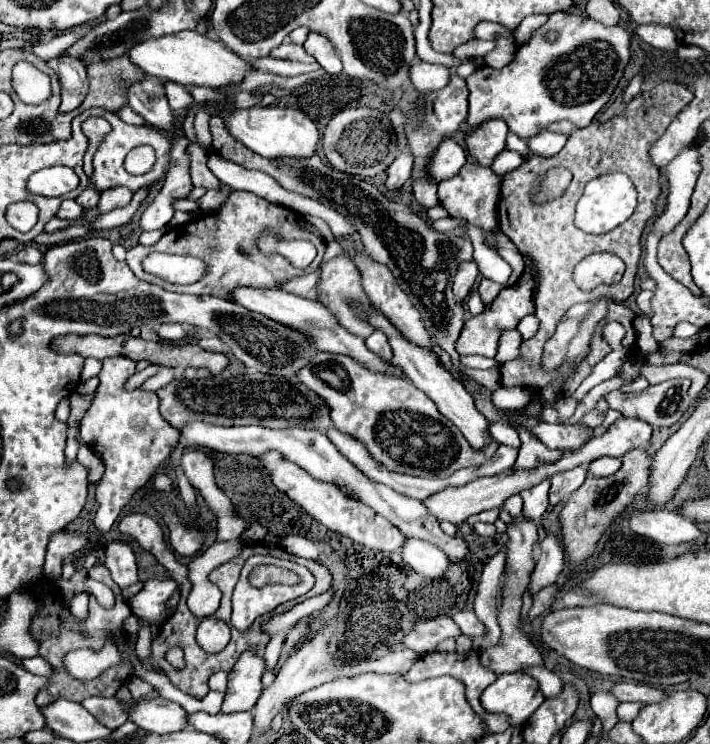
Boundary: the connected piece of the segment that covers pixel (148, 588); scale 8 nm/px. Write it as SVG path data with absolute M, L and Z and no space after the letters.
M149 579L142 590L129 600L132 614L138 618L146 618L150 624L164 618L166 600L176 590L176 582L172 579Z

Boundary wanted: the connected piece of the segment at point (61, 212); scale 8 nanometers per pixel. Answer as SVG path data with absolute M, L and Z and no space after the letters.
M62 200L56 216L58 216L58 218L78 218L78 216L82 216L84 212L86 212L86 210L84 210L82 206L78 206L76 200Z

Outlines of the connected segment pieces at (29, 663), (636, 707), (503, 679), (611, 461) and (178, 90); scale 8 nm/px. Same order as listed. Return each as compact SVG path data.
M40 656L23 659L21 664L25 670L33 674L45 676L47 678L53 675L52 666Z
M624 703L618 706L618 717L623 722L632 722L638 715L643 703Z
M526 672L500 674L482 694L482 706L488 712L502 712L512 718L512 726L524 724L544 702L538 682Z
M604 456L604 458L598 458L598 460L594 460L594 462L588 464L588 474L602 478L602 476L614 474L618 468L620 468L620 460L618 458Z
M168 82L166 94L168 94L168 102L170 102L172 110L190 110L190 106L194 104L194 98L192 98L188 86Z

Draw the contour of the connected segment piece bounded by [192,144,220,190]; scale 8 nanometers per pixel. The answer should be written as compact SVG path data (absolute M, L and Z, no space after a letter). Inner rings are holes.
M192 144L192 184L204 186L206 190L218 188L220 180L208 170L206 162L208 162L206 152L202 152L202 148L198 144Z

